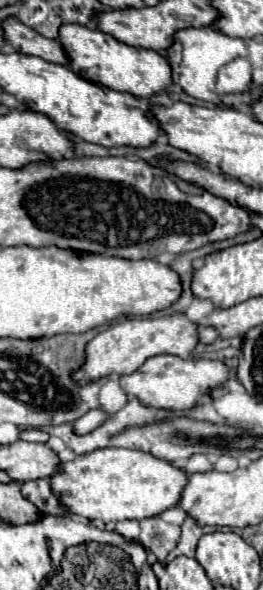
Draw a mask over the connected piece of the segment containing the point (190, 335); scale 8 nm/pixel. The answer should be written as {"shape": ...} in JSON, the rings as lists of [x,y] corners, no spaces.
{"shape":[[[168,314],[162,318],[128,318],[122,320],[108,330],[100,332],[86,348],[86,364],[80,372],[74,372],[80,384],[88,380],[98,380],[102,376],[116,374],[132,374],[148,356],[158,354],[174,354],[180,358],[190,358],[192,350],[198,344],[198,326],[186,318],[186,314]]]}

